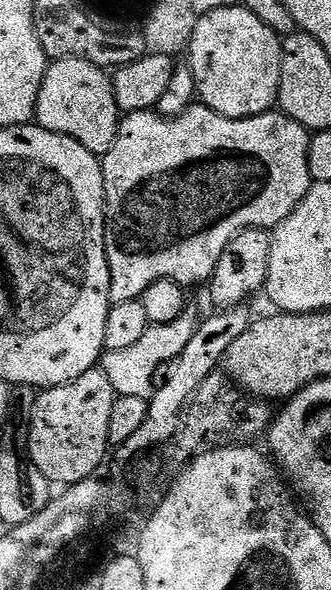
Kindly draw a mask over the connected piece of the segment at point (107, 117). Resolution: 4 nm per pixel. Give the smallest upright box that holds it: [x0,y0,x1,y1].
[35,59,122,157]

